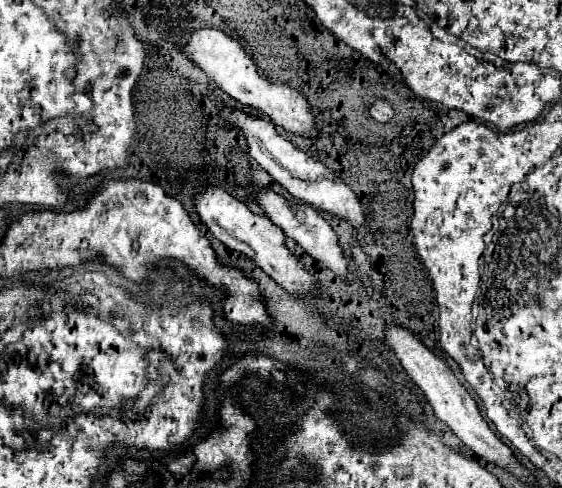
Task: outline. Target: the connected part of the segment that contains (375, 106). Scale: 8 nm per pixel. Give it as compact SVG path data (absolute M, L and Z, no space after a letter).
M377 100L369 108L369 115L379 123L389 122L394 114L392 106L385 100Z

